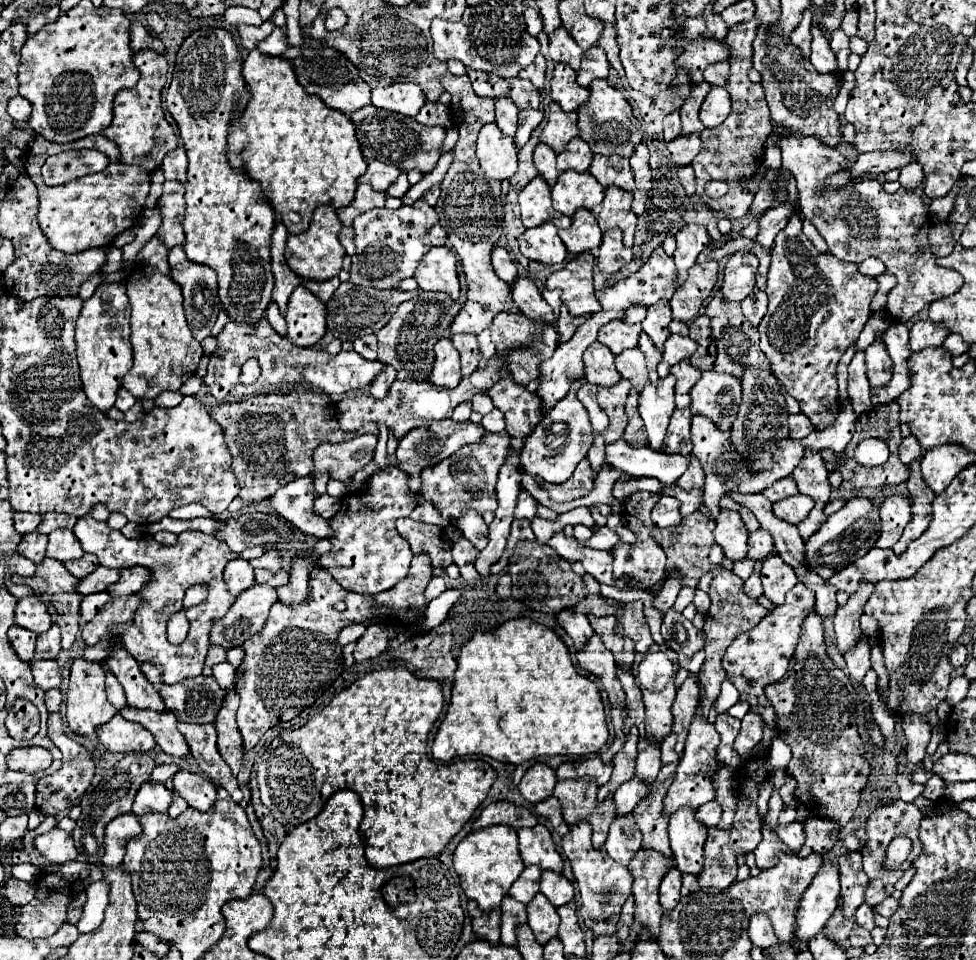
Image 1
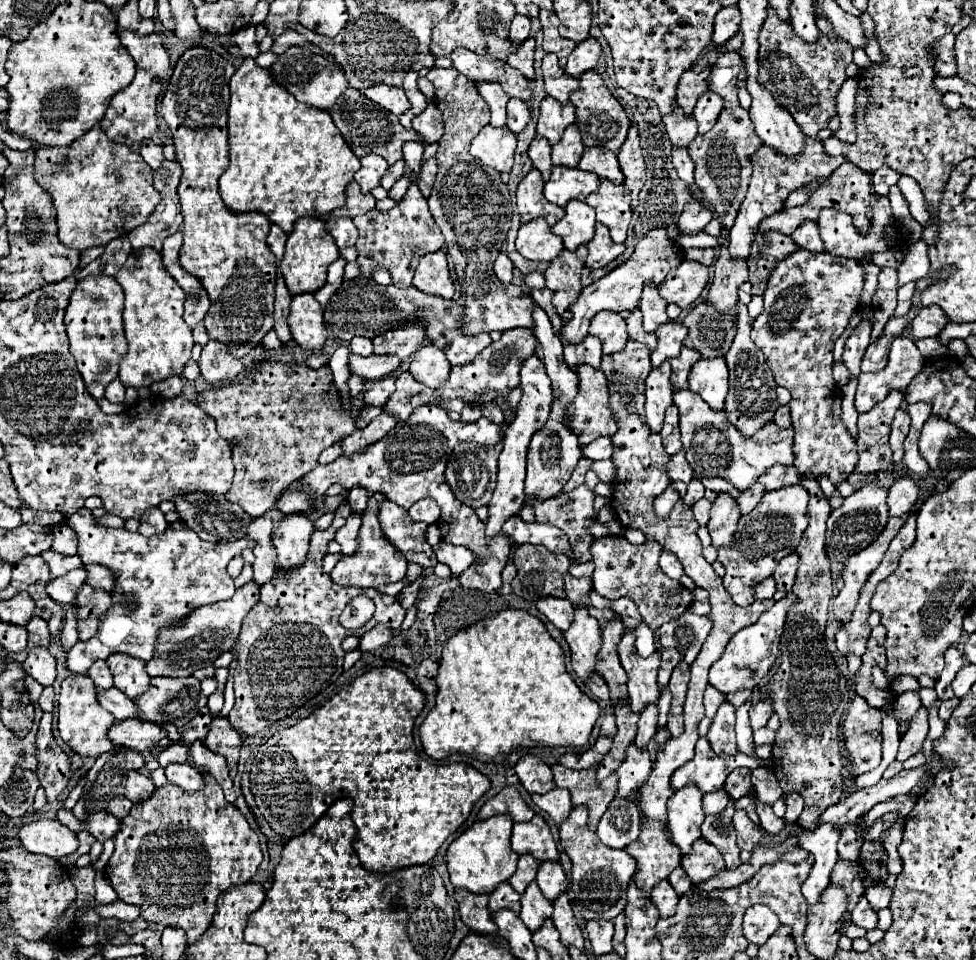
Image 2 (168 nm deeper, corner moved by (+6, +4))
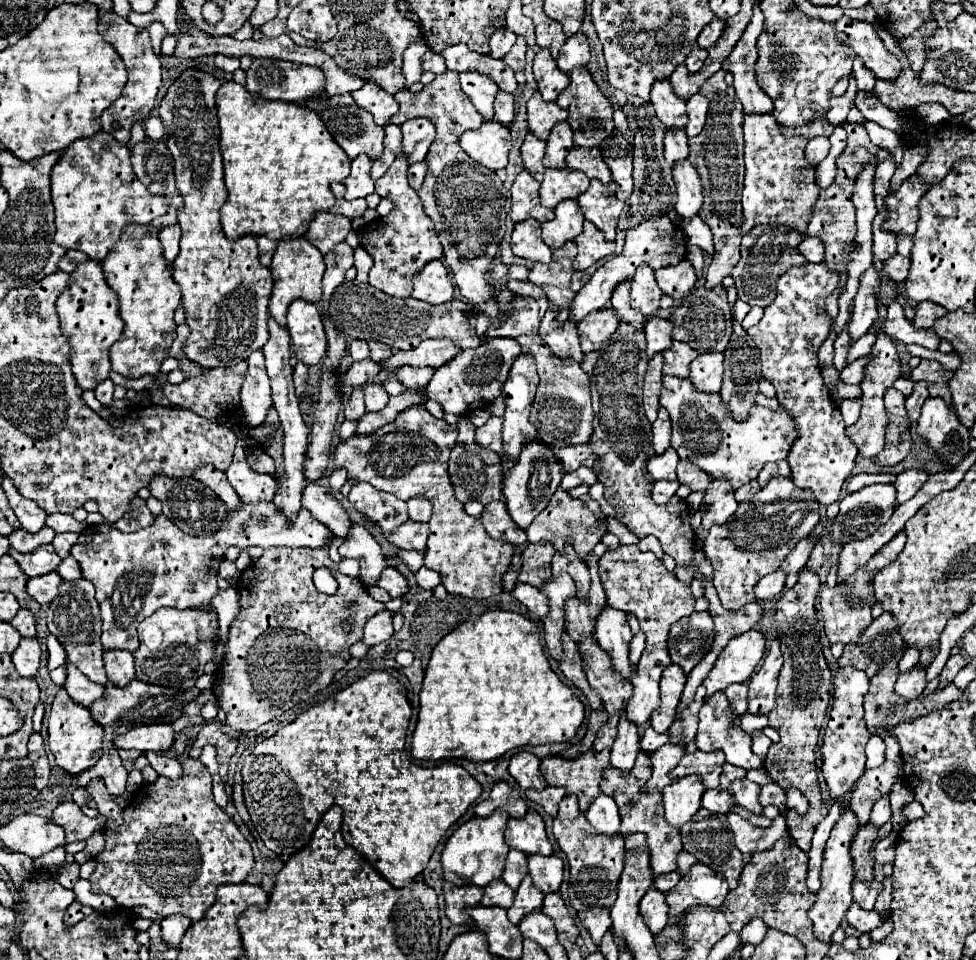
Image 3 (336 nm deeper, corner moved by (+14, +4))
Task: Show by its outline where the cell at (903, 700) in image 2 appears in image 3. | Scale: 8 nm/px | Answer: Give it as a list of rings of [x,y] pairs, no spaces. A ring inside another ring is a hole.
[[[914,667],[908,673],[902,673],[896,681],[896,693],[904,699],[916,699],[924,687],[924,671],[920,671],[918,667]]]

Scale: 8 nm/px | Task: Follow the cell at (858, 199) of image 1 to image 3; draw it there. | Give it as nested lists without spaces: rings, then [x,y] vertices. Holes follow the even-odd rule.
[[[754,5],[754,13],[750,19],[750,25],[744,29],[742,39],[736,43],[732,53],[724,59],[722,69],[730,71],[734,75],[734,89],[736,97],[744,105],[746,115],[754,113],[772,113],[774,105],[770,97],[758,87],[756,77],[754,77],[754,63],[756,63],[756,39],[762,31],[762,21],[764,15],[758,5]]]

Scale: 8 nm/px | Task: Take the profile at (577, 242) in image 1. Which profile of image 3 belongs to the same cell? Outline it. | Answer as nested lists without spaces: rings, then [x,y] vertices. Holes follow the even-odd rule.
[[[572,199],[562,201],[554,209],[556,217],[548,223],[542,223],[542,239],[550,249],[562,247],[566,241],[576,239],[582,233],[584,215],[580,211],[580,205]]]

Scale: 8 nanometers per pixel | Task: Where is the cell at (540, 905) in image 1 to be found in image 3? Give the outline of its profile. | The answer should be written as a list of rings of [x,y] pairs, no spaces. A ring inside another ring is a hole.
[[[526,875],[526,877],[522,879],[518,891],[516,891],[516,899],[514,899],[512,907],[508,909],[508,919],[510,919],[510,923],[518,925],[518,923],[522,921],[522,917],[526,917],[528,913],[540,911],[542,899],[544,899],[544,893],[540,893],[540,891],[534,887],[530,875]]]

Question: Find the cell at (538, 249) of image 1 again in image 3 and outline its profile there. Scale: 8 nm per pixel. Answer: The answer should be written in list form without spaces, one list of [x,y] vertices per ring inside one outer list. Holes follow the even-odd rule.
[[[526,219],[526,221],[514,225],[510,245],[512,245],[514,255],[518,255],[518,257],[524,257],[530,261],[540,261],[540,263],[550,263],[550,259],[552,259],[552,249],[542,241],[540,223],[534,219]]]

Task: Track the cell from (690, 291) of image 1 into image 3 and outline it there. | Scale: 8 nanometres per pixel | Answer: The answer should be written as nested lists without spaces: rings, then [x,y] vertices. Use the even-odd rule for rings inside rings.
[[[682,259],[674,267],[662,267],[654,275],[656,275],[656,283],[662,289],[662,293],[676,301],[686,297],[696,285],[696,273],[688,259]]]

